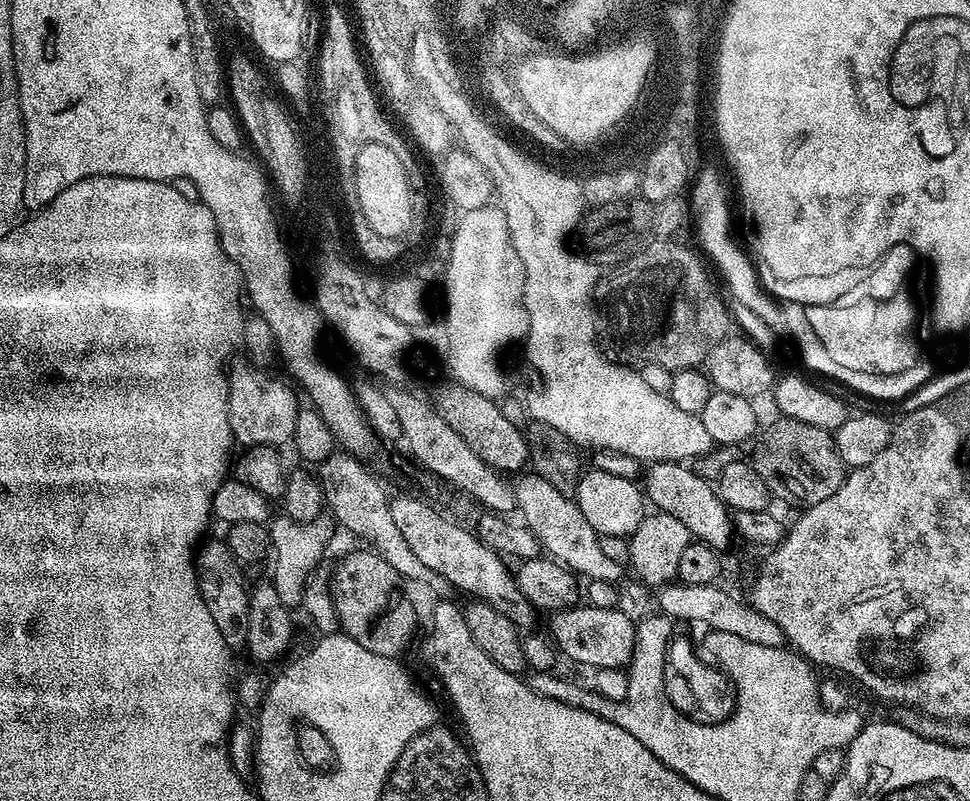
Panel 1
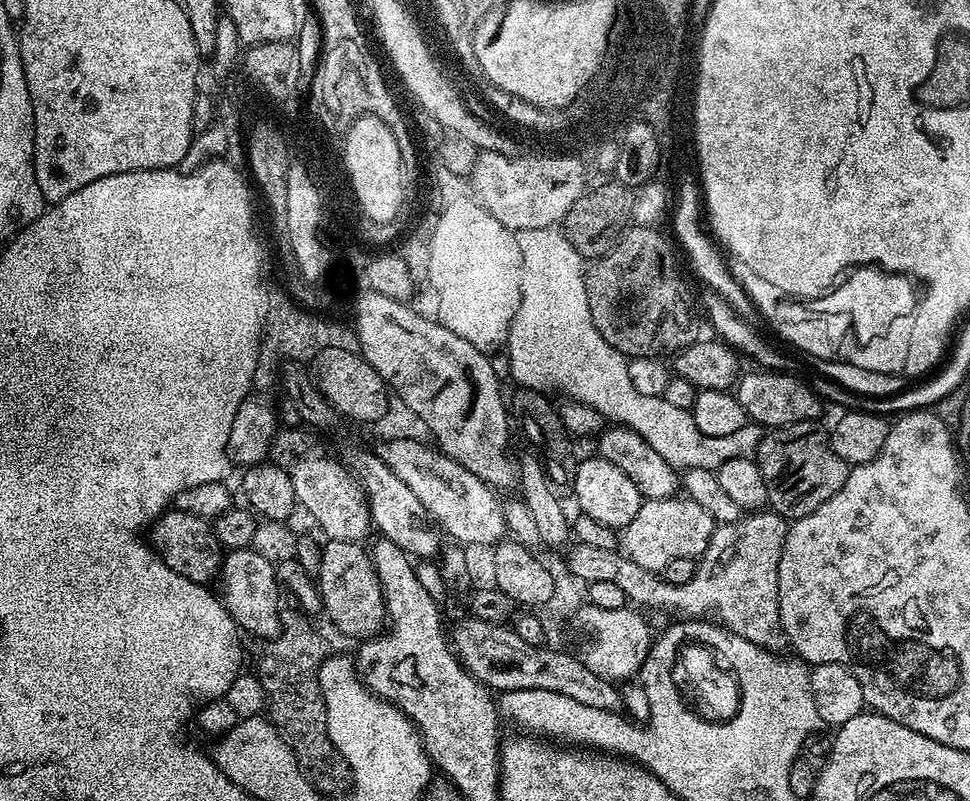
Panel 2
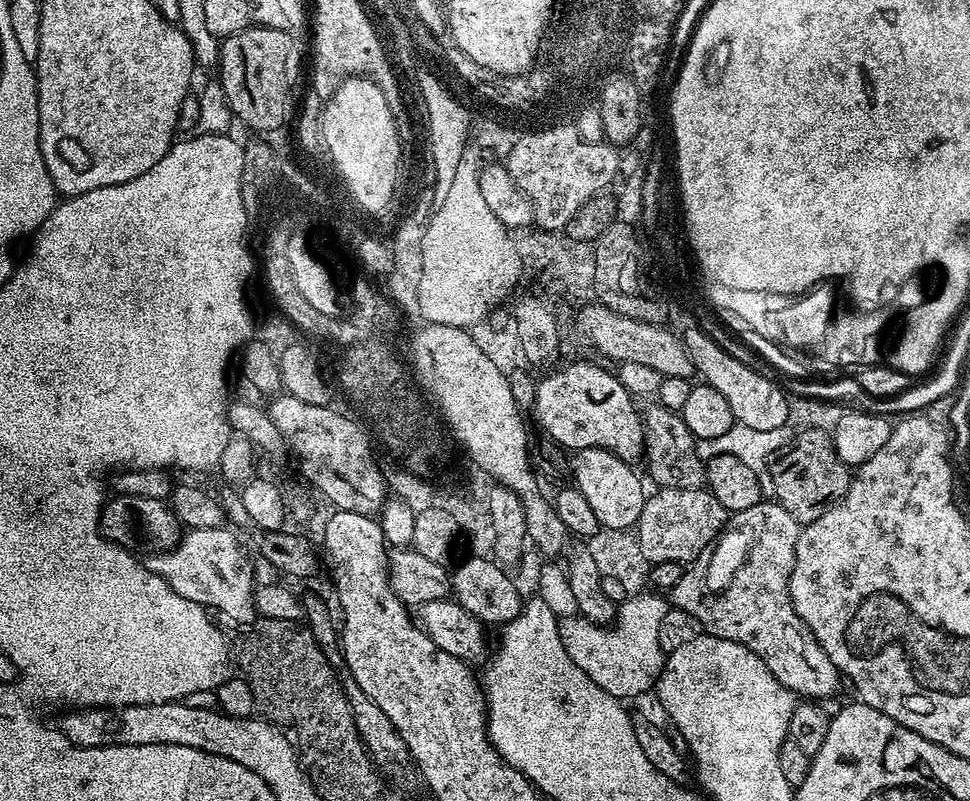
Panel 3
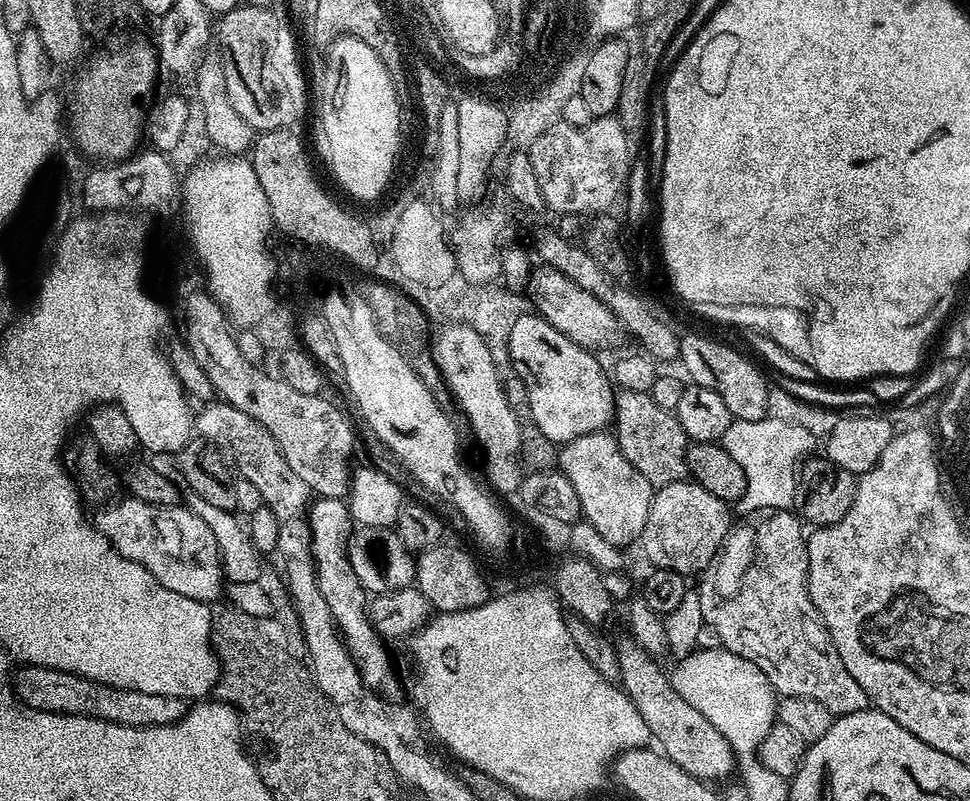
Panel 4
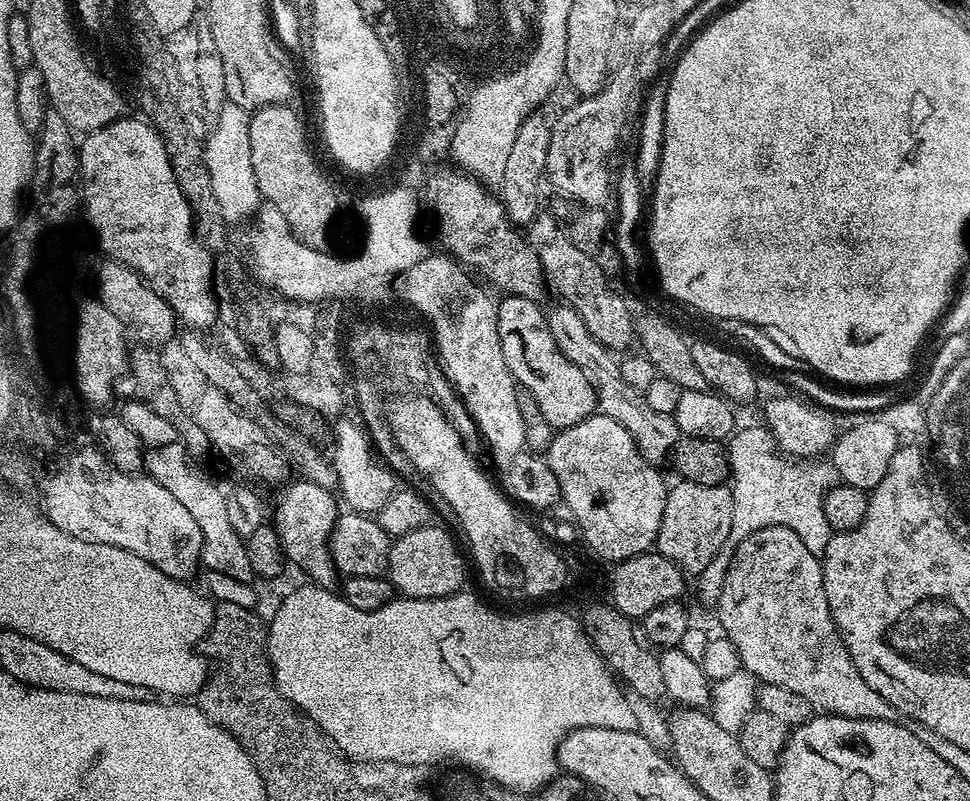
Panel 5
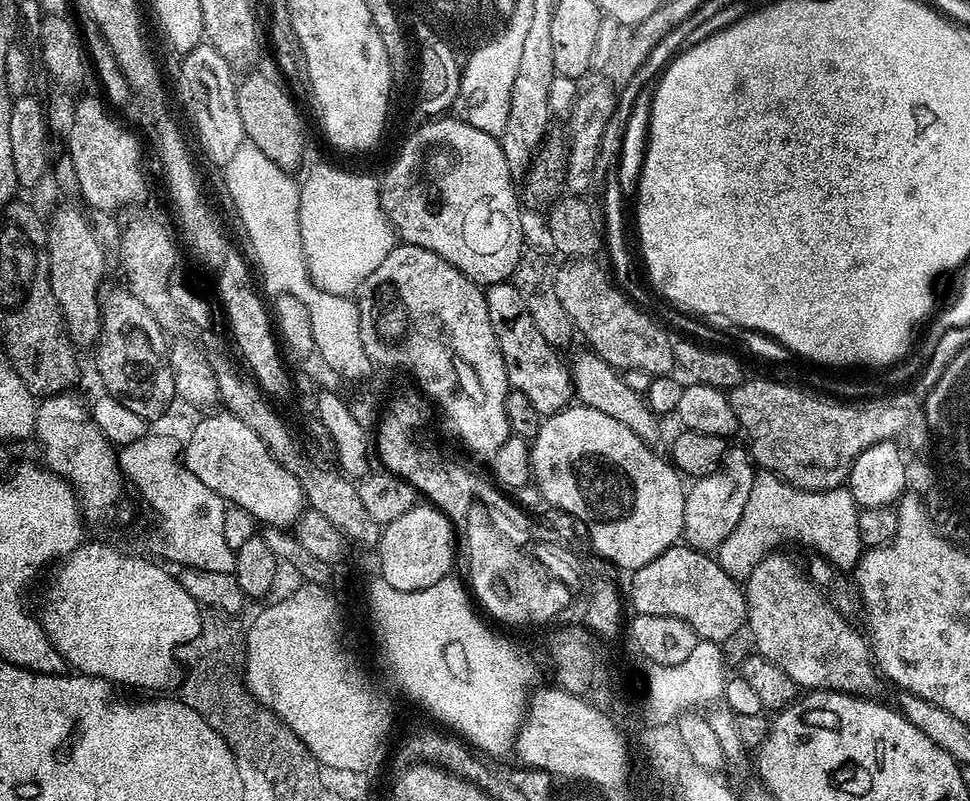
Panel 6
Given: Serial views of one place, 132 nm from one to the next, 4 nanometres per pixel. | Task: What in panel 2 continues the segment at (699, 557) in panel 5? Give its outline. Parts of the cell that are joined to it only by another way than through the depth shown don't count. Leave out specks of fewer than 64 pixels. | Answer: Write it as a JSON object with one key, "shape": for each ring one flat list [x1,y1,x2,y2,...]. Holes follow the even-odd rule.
{"shape":[[683,495,644,500,638,514,634,514,622,529,622,552,638,562,638,566,660,574,670,562,674,562,674,558,699,558,717,527,716,521,702,510,702,506,698,506,698,502]]}

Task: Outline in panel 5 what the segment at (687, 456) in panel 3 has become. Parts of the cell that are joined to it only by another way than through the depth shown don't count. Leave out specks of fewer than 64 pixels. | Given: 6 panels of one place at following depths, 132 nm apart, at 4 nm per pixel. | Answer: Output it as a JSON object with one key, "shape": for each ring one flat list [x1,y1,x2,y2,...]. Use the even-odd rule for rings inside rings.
{"shape":[[558,302,546,312,550,334,554,334,554,342,558,342,558,350,570,358,583,372,588,375,588,380,592,387,596,389,596,403,599,415,614,418,634,438,634,446,646,458,646,462,657,466,663,465,671,457,672,449,676,446,676,441,680,439,682,433,676,424,673,414,662,414,658,410,653,410,646,402,643,392,634,390,626,378,622,378,620,373,620,360,608,348,595,340,590,334,585,322,579,316,579,311,572,308,565,302]]}

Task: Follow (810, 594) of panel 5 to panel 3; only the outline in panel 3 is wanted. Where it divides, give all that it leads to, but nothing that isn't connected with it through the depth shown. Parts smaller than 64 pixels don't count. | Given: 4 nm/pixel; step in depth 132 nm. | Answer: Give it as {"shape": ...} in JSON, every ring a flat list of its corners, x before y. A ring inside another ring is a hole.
{"shape":[[761,502,750,506,750,510,731,513,724,531,685,567,678,586,670,590,670,604,673,609,681,608,686,615,693,616,707,635,745,644,758,654,758,658,762,658,762,662,766,662,770,674,774,674,774,678,795,692,797,697,824,702,827,696,839,690,842,677,834,662,826,658,826,650,818,646,812,633,800,621,790,602,790,574,794,570,794,554,801,527,790,510,775,502]]}

